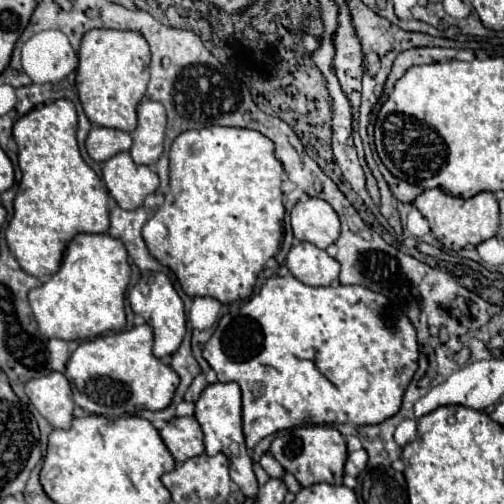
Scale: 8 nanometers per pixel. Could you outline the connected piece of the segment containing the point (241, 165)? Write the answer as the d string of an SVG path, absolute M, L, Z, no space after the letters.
M209 127L209 129L199 129L199 131L185 131L181 133L171 149L169 149L169 193L165 195L165 203L155 211L155 215L143 225L143 237L145 237L145 245L151 253L153 259L157 259L161 265L169 267L177 281L181 283L181 289L189 295L189 297L213 297L219 303L233 303L233 301L241 301L247 299L253 293L253 285L257 281L257 275L261 273L267 263L267 259L275 257L279 251L279 245L283 240L281 233L281 223L285 216L285 207L281 201L281 175L283 175L283 167L281 163L273 157L273 143L251 129L233 129L233 127Z

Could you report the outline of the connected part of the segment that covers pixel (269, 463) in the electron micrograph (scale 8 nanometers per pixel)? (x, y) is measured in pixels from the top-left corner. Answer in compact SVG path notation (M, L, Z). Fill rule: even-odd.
M265 453L259 463L261 463L261 467L269 473L269 477L273 477L273 479L281 479L281 477L285 475L285 471L281 469L281 465L279 465L269 453Z

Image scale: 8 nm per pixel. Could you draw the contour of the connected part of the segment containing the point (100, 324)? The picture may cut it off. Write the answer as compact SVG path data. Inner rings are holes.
M79 233L75 235L63 255L61 269L43 285L29 291L29 305L35 315L37 327L45 337L59 337L65 341L89 339L107 331L125 327L125 291L129 285L131 267L127 263L125 245L107 233Z

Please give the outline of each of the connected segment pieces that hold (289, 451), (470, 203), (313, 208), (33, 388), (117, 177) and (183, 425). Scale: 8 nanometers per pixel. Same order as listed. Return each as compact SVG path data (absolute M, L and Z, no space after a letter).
M315 425L315 427L295 427L279 431L271 443L269 453L283 465L287 473L291 473L299 481L301 487L309 487L313 483L331 483L333 473L343 471L347 447L343 443L343 435L335 427Z
M427 189L415 199L413 205L429 221L431 233L447 249L453 249L453 251L459 251L465 245L479 245L481 241L495 237L497 229L499 229L499 205L497 205L497 199L493 193L477 193L475 197L461 199L461 197L443 193L441 189Z
M305 199L291 209L291 229L295 239L309 241L319 249L327 249L339 237L339 217L327 201Z
M49 373L27 381L25 393L51 427L69 429L75 403L71 397L71 385L63 373Z
M129 153L105 161L103 181L117 205L129 211L141 207L143 199L159 187L157 173L147 165L135 165Z
M173 417L159 433L177 463L203 453L203 433L195 417Z

